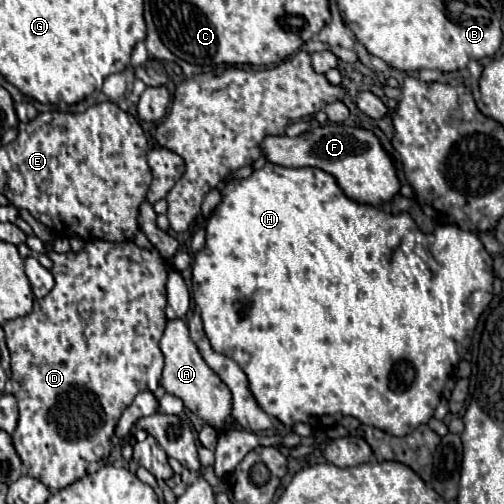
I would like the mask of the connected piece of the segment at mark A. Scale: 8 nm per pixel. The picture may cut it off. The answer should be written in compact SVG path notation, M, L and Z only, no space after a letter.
M183 319L167 321L167 329L159 345L165 355L165 367L161 375L161 385L165 387L165 391L179 397L191 413L195 413L205 425L217 429L219 433L225 431L225 427L233 425L233 395L229 393L229 387L217 377L217 373L213 373L213 369L209 369L209 365L203 361L197 345L189 337L187 323Z

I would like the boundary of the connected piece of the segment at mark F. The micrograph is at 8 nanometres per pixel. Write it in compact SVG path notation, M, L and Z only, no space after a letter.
M331 125L317 127L299 137L265 137L263 153L275 165L317 167L331 173L337 179L339 187L345 191L345 195L359 203L379 205L383 201L391 201L393 195L399 193L399 179L395 175L391 157L385 153L379 139L371 131L359 127Z

